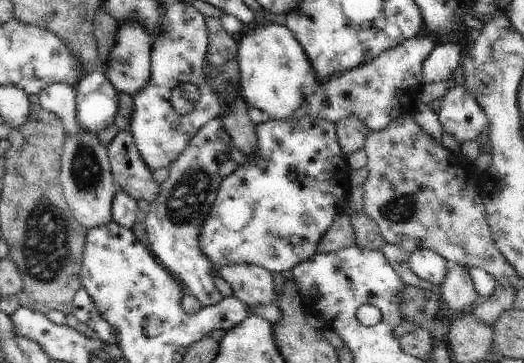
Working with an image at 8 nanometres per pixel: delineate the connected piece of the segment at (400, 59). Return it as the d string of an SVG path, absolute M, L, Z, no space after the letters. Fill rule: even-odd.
M253 26L244 30L238 41L240 91L250 107L265 111L270 119L281 121L313 116L336 124L355 116L362 119L370 131L383 129L401 114L411 115L425 84L423 62L439 43L431 33L419 34L385 50L369 63L337 72L321 81L305 50L287 26Z

